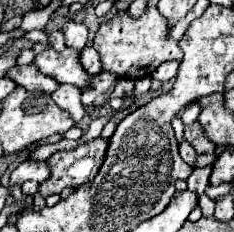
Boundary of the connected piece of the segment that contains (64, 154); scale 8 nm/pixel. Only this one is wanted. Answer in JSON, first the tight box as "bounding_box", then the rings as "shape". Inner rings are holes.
{"bounding_box":[39,139,107,195],"shape":[[[93,139],[71,151],[57,151],[47,159],[51,175],[39,183],[39,195],[57,195],[67,187],[79,187],[95,177],[107,151],[105,139]]]}

